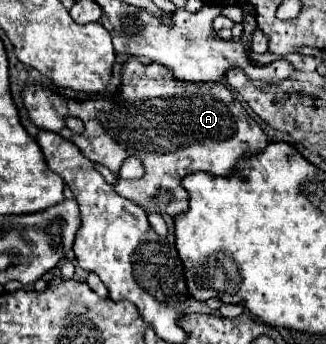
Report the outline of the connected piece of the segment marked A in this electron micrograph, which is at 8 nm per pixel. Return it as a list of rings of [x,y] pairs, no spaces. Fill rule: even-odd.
[[[127,58],[121,64],[121,88],[109,100],[107,96],[73,100],[43,88],[41,84],[25,86],[21,96],[27,116],[37,128],[71,140],[85,158],[109,168],[115,176],[119,174],[125,158],[139,158],[145,168],[143,178],[119,178],[115,190],[119,196],[137,202],[147,212],[161,210],[169,216],[185,212],[187,192],[181,188],[183,176],[197,170],[209,174],[231,174],[241,156],[257,154],[267,146],[267,136],[257,122],[249,116],[235,122],[235,112],[245,112],[245,108],[223,82],[183,82],[177,80],[169,68],[155,62],[143,64],[141,60]],[[67,118],[83,120],[85,132],[75,136],[65,124]],[[161,190],[169,190],[173,200],[165,206],[147,206],[147,200],[153,204],[157,192]]]

